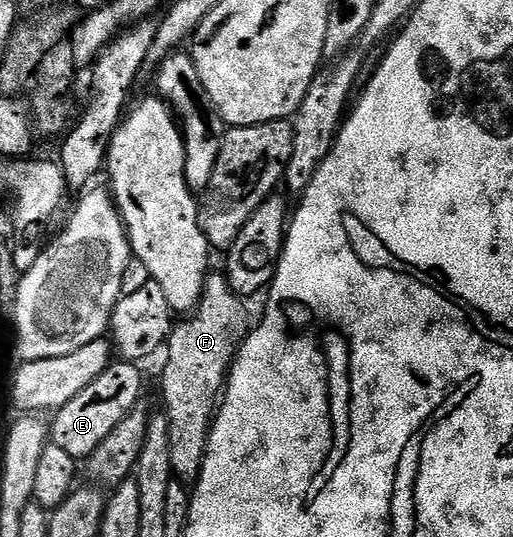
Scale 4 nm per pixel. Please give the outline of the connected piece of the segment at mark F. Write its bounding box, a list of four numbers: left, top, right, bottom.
[161,272,249,483]

